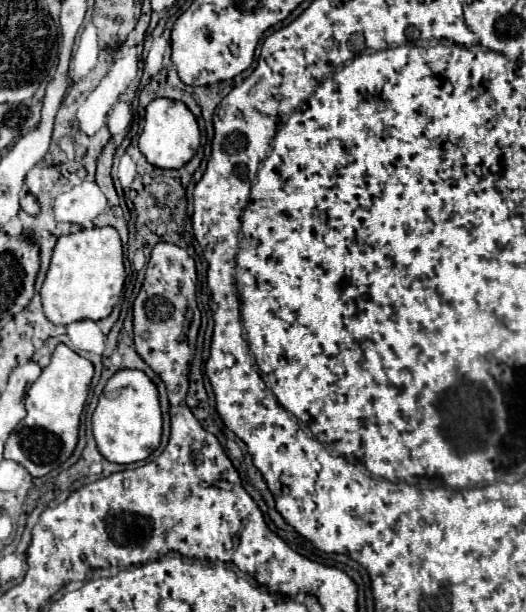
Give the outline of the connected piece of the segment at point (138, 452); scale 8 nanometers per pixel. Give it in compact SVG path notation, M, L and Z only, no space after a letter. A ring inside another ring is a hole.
M118 370L98 398L92 414L92 432L98 452L116 464L134 464L146 460L158 446L162 434L162 412L158 390L140 370Z

